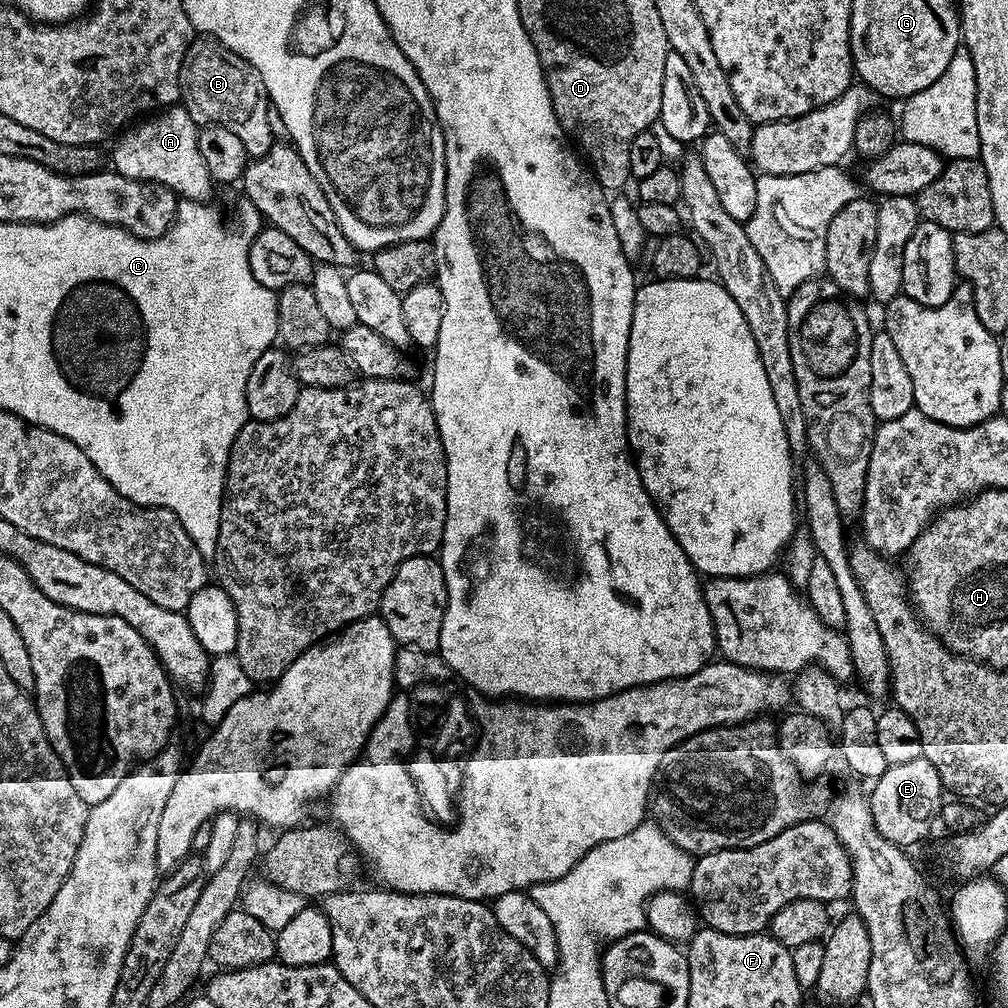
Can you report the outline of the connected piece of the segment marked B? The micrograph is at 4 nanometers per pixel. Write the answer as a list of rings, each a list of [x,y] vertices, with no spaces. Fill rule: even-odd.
[[[211,38],[197,39],[189,46],[188,53],[184,55],[184,65],[180,71],[180,90],[183,108],[189,112],[190,118],[199,121],[201,125],[221,124],[226,126],[226,130],[231,130],[242,141],[242,146],[246,146],[249,157],[264,156],[272,148],[274,137],[270,130],[268,91],[258,70],[254,70],[254,66],[250,66],[250,62],[246,62],[241,56],[234,54],[234,50],[222,46]]]

